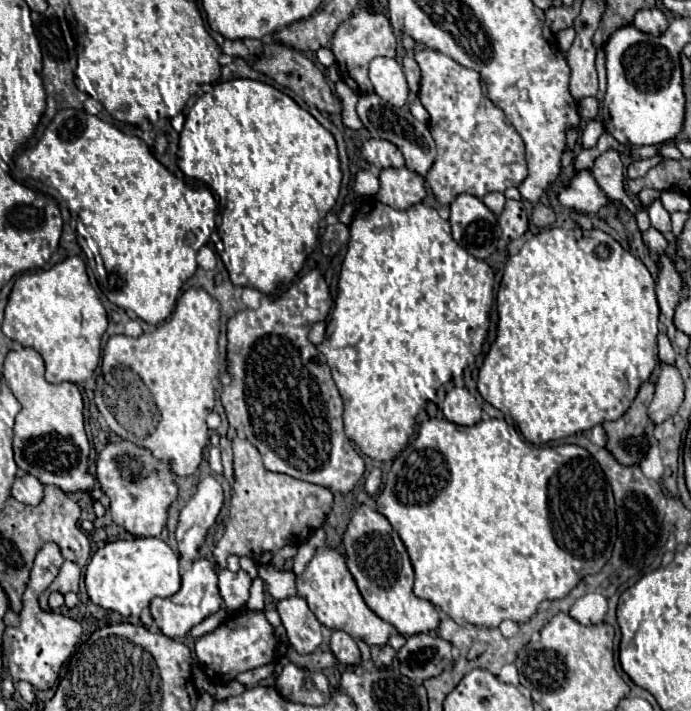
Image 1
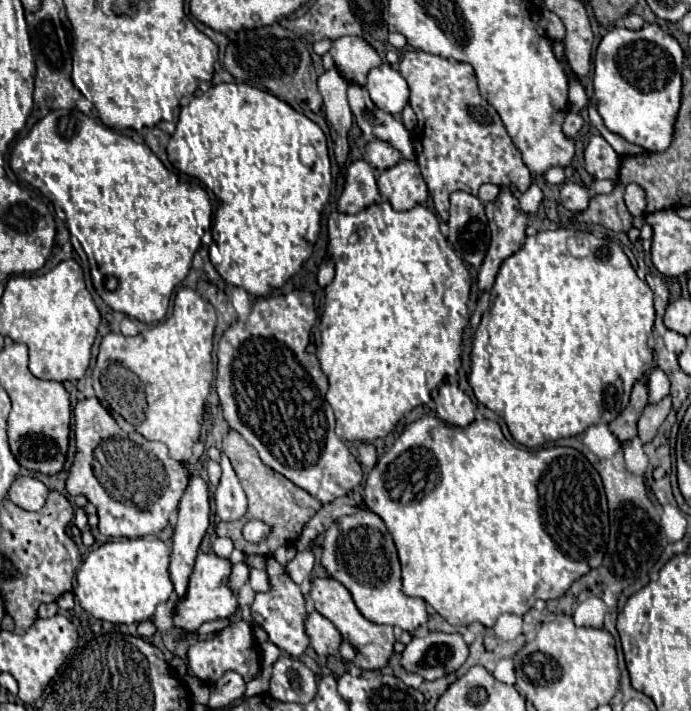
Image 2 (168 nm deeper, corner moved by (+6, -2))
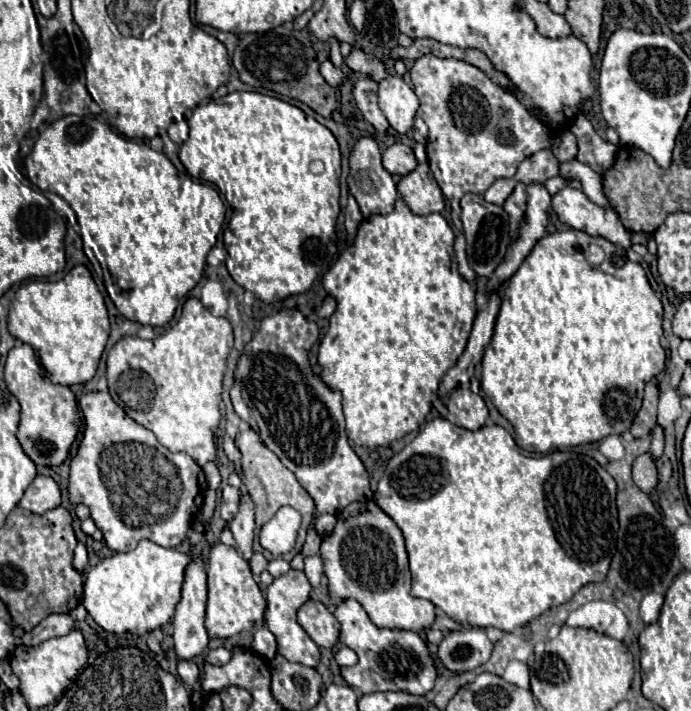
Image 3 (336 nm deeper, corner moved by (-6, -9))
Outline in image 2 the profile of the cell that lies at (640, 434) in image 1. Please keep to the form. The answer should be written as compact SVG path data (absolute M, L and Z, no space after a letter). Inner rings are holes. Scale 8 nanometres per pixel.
M636 382L628 406L610 424L610 430L618 436L620 442L636 438L636 424L638 424L638 418L642 416L644 408L646 408L646 400L648 400L648 388L646 388L646 384L644 382Z

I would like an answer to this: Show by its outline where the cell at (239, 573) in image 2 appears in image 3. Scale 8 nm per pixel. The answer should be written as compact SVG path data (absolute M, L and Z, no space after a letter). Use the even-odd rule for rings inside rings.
M254 553L254 555L252 555L252 559L250 559L250 569L252 569L252 573L254 573L254 579L260 579L260 573L266 569L266 565L268 565L268 561L264 559L262 553Z

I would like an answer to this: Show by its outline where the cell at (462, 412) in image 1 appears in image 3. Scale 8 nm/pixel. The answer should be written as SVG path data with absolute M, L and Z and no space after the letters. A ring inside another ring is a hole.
M454 389L448 397L446 407L449 412L446 419L470 431L478 431L488 419L486 403L470 389Z

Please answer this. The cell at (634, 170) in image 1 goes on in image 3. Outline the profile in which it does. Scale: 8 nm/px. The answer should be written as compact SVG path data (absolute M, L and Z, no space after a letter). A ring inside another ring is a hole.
M562 189L552 197L552 207L558 219L572 229L584 231L592 237L604 237L620 247L632 247L632 233L620 223L612 207L592 203L580 189Z

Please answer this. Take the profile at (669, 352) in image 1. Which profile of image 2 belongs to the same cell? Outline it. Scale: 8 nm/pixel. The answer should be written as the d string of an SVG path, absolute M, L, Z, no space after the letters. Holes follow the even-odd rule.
M654 368L652 374L650 374L650 394L648 394L648 404L658 404L664 396L668 396L670 392L670 382L668 382L668 376L660 370L660 368Z

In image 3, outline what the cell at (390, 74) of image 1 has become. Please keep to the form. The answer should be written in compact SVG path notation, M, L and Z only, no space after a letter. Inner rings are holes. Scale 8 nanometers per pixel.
M390 75L378 83L378 105L394 131L408 133L412 129L418 97L400 75Z

